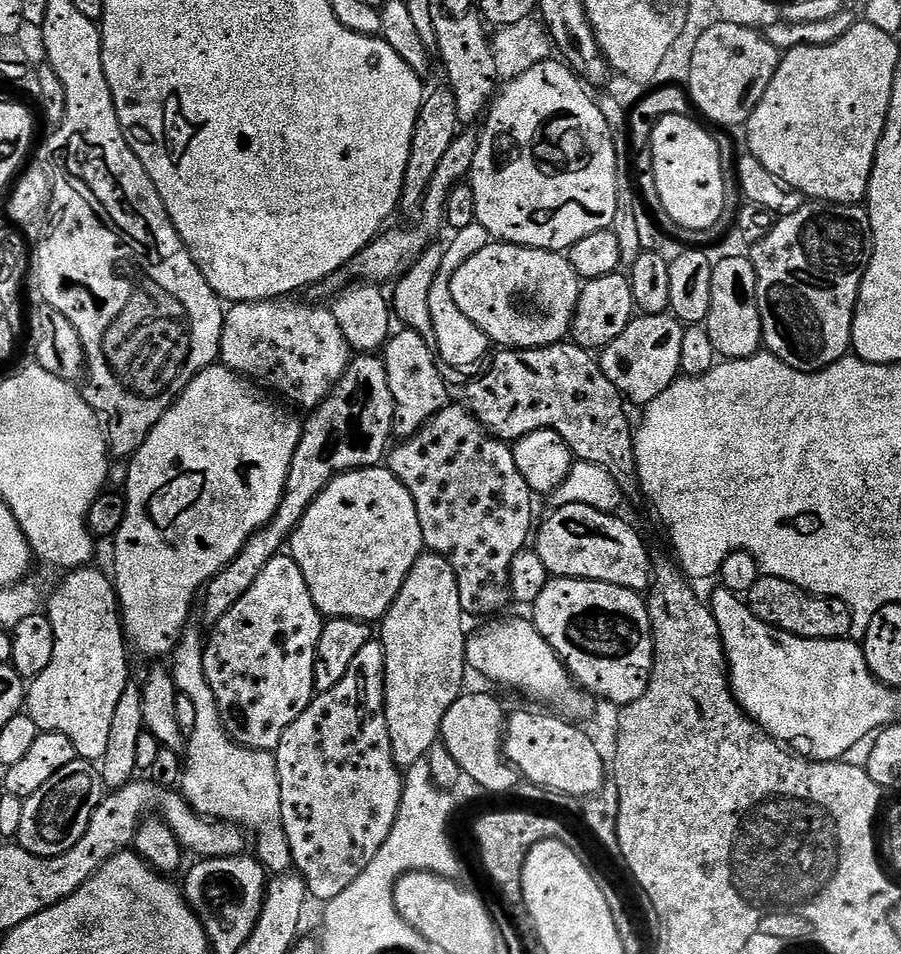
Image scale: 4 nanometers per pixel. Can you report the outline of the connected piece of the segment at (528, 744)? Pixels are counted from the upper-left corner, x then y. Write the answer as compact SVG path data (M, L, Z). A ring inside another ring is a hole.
M516 712L507 717L506 727L504 730L504 754L509 764L516 769L517 773L521 777L524 776L532 784L537 784L540 788L549 788L552 792L561 792L564 796L581 796L581 798L587 798L593 796L603 784L606 783L606 776L604 776L604 768L606 772L606 760L604 764L604 756L600 753L600 748L583 732L580 728L575 728L575 723L569 722L567 719L561 718L559 715L551 714L552 716L547 716L544 712Z

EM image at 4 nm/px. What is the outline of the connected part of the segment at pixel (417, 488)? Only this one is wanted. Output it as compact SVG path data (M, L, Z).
M449 403L447 408L442 409L438 414L434 414L423 424L412 436L407 437L400 445L393 447L386 456L386 466L410 490L410 498L414 498L414 510L418 510L418 522L422 526L422 538L424 539L425 549L429 552L436 552L450 566L454 566L454 578L458 578L458 598L464 611L465 617L484 616L483 618L492 618L497 614L503 613L507 604L513 603L512 598L512 563L514 558L522 551L525 551L527 542L534 532L534 523L532 524L532 500L534 494L530 486L526 486L526 478L522 478L522 470L518 470L518 462L514 462L514 454L511 447L503 440L497 440L487 432L478 422L478 418L469 412L463 403Z

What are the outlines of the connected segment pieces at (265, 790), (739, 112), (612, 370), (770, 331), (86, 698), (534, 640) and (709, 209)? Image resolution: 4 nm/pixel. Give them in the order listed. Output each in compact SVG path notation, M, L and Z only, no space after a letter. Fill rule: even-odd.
M189 626L184 629L180 645L170 657L170 671L177 693L194 702L194 730L186 736L184 776L180 779L179 791L199 816L234 824L249 833L257 832L255 855L260 863L272 874L291 873L294 865L290 842L282 826L282 790L278 782L276 757L271 752L243 748L228 735L214 690L210 690L210 682L206 682L205 643L205 637L200 637L199 630Z
M728 24L711 26L694 49L690 78L686 83L695 111L701 112L699 115L705 121L713 120L716 124L747 125L778 70L781 55L759 28Z
M668 312L633 315L631 322L599 353L600 369L629 405L654 402L681 375L682 338L685 325Z
M805 202L794 214L779 217L773 223L770 234L766 234L764 240L751 245L750 259L756 271L756 301L758 302L758 314L762 322L762 344L767 351L776 356L786 366L790 366L799 372L821 372L826 366L838 362L844 356L849 355L852 346L852 323L856 313L856 303L860 293L860 284L868 269L868 263L872 257L872 227L868 217L867 207L860 204L825 204L823 202Z
M85 566L69 571L65 576L68 577L57 586L56 593L49 600L47 597L46 600L46 615L50 626L54 626L54 658L50 658L50 666L46 666L46 670L42 670L42 674L38 674L36 679L27 685L26 714L40 727L41 732L66 734L66 738L70 738L70 742L74 742L74 750L79 759L99 762L103 760L106 754L106 746L110 742L110 726L114 723L114 710L118 706L118 701L122 699L122 694L130 687L130 680L128 680L128 652L130 653L130 648L124 635L120 601L116 598L116 586L110 579L109 573L107 576L106 573L99 572L96 566Z
M508 616L503 618L492 618L487 621L488 624L481 632L476 632L467 637L468 655L466 664L469 669L472 668L480 676L485 676L488 680L493 680L496 684L501 684L504 688L513 688L516 692L521 692L524 696L529 696L532 700L549 700L553 704L557 713L563 714L568 718L576 718L572 716L588 716L592 712L593 697L579 687L572 675L560 660L560 656L552 649L550 642L546 642L546 638L542 638L542 634L538 634L536 625L531 619L520 616Z
M664 116L650 128L650 170L658 186L658 198L662 198L666 214L670 214L678 226L686 226L686 230L712 228L726 211L720 144L703 126L692 116Z

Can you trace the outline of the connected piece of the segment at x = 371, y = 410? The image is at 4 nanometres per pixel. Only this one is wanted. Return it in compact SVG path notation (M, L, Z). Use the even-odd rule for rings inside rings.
M376 354L357 355L349 363L344 376L333 388L331 394L317 408L311 409L309 416L312 417L303 421L300 441L294 450L294 458L290 462L290 474L286 478L284 497L274 514L274 518L265 528L258 529L248 539L246 546L242 546L239 554L213 580L209 580L203 589L204 616L208 619L209 625L218 623L226 614L226 610L230 610L234 606L234 602L238 602L238 598L242 598L242 594L246 594L246 590L250 590L250 586L254 586L258 574L262 574L262 570L266 570L268 563L275 556L281 555L283 548L280 547L283 544L285 547L289 543L292 531L300 525L306 510L314 502L314 498L318 498L320 491L335 476L341 476L343 472L352 472L355 468L375 468L385 459L390 448L388 439L393 439L394 436L392 423L396 417L396 403L394 402L394 394L390 394L390 382L386 378L386 366L383 359Z

